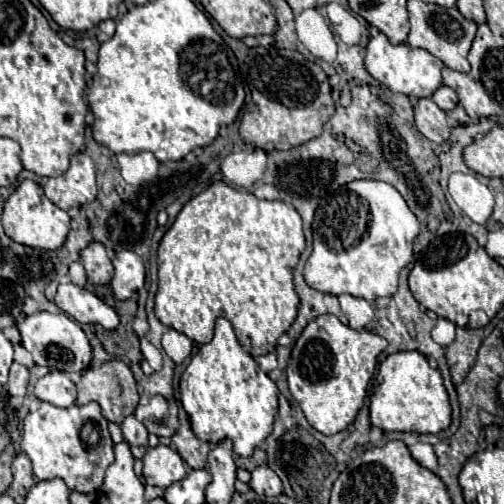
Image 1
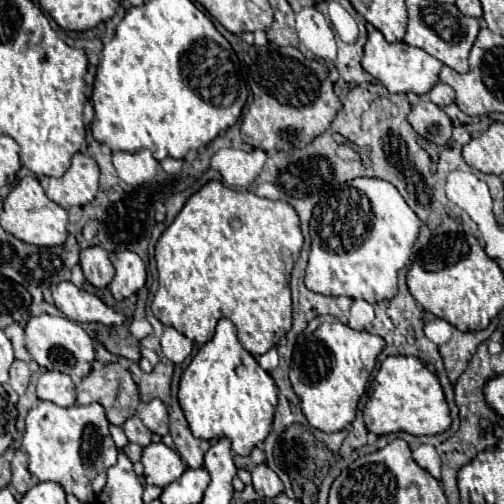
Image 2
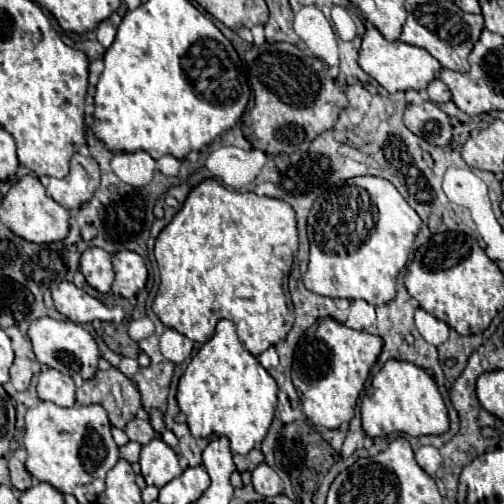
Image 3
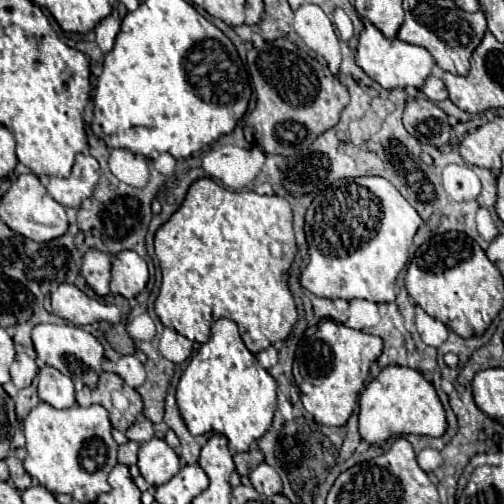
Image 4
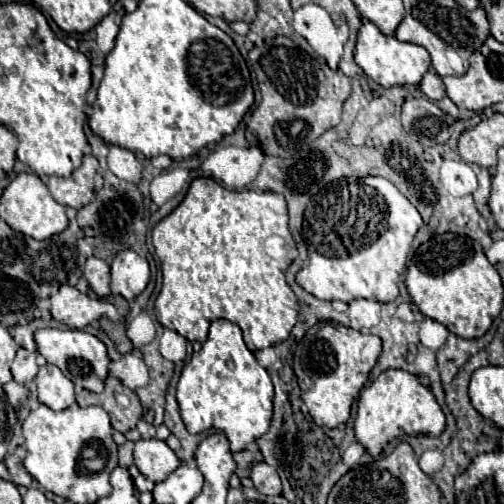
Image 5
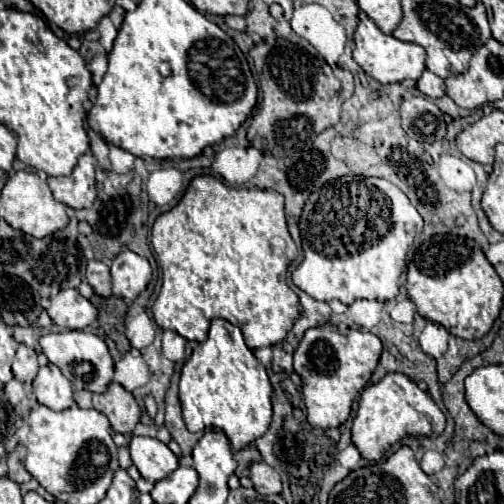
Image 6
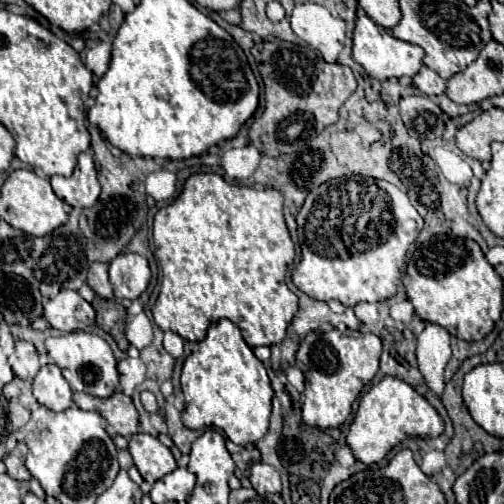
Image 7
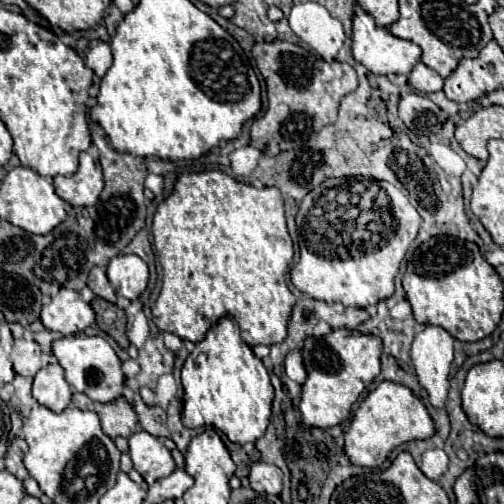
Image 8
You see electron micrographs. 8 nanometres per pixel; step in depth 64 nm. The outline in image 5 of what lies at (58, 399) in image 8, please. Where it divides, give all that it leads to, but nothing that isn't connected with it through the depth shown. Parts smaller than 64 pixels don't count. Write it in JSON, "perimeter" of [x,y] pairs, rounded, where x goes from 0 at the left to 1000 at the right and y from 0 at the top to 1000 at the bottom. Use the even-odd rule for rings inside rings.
{"perimeter":[[[87,722],[71,746],[75,794],[103,813],[127,813],[151,802],[147,762],[103,722]]]}

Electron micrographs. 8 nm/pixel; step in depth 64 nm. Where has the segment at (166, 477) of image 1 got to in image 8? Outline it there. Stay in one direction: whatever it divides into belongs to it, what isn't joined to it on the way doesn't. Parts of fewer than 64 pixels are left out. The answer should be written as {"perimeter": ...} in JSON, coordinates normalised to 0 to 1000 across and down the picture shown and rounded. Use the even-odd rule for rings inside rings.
{"perimeter":[[[270,857],[254,869],[258,877],[258,909],[266,929],[282,940],[282,948],[302,960],[313,948],[325,948],[345,937],[349,921],[337,893],[317,877],[317,869],[294,857]]]}

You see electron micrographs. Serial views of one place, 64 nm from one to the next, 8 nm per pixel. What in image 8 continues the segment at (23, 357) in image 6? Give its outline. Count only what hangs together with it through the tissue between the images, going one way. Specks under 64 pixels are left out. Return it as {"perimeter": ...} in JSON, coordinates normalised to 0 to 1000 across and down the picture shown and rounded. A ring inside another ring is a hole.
{"perimeter":[[[32,675],[28,679],[28,698],[24,698],[24,722],[28,738],[40,746],[67,746],[79,734],[79,706],[83,694],[67,675]]]}

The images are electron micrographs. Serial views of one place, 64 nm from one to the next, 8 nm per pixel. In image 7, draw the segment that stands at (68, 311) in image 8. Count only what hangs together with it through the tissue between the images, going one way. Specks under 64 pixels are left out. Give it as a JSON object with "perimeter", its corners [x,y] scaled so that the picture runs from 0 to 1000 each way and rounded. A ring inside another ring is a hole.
{"perimeter":[[[119,575],[91,607],[87,631],[123,659],[167,655],[190,631],[187,611],[147,575]]]}

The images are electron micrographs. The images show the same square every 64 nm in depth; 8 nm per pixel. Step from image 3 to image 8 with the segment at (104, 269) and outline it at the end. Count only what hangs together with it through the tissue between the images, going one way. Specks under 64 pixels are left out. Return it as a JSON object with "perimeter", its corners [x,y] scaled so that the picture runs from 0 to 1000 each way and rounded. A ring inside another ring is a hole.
{"perimeter":[[[187,528],[179,536],[179,548],[175,548],[175,567],[187,583],[194,583],[198,591],[214,595],[214,599],[230,599],[230,583],[226,583],[226,571],[222,563],[214,560],[210,552],[210,532],[198,532],[198,528]]]}

